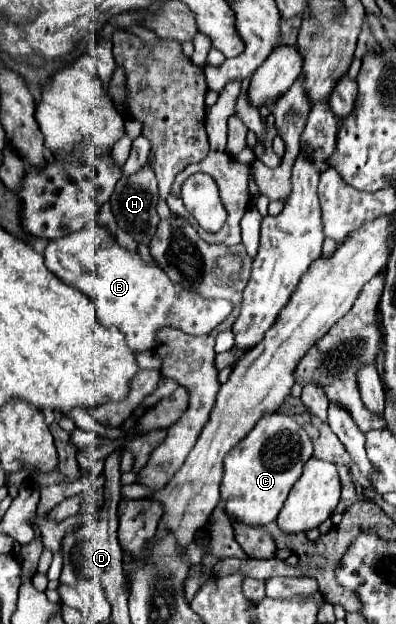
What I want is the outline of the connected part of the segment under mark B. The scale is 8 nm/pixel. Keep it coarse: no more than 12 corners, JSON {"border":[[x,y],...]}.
{"border":[[98,223],[48,241],[46,267],[134,351],[232,311],[172,283]]}

